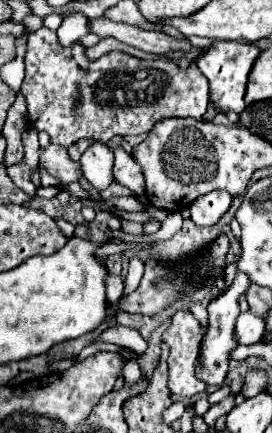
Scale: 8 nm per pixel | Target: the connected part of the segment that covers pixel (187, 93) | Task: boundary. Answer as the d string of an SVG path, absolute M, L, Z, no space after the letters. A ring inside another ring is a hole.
M48 27L28 37L26 77L20 91L28 103L30 125L46 131L50 141L60 147L70 147L78 139L108 143L114 135L142 135L168 117L202 119L208 107L208 81L200 75L200 69L190 67L184 71L168 59L144 61L120 51L112 51L90 63L84 47L74 43L62 49L56 33ZM78 95L82 99L74 111L72 103Z

